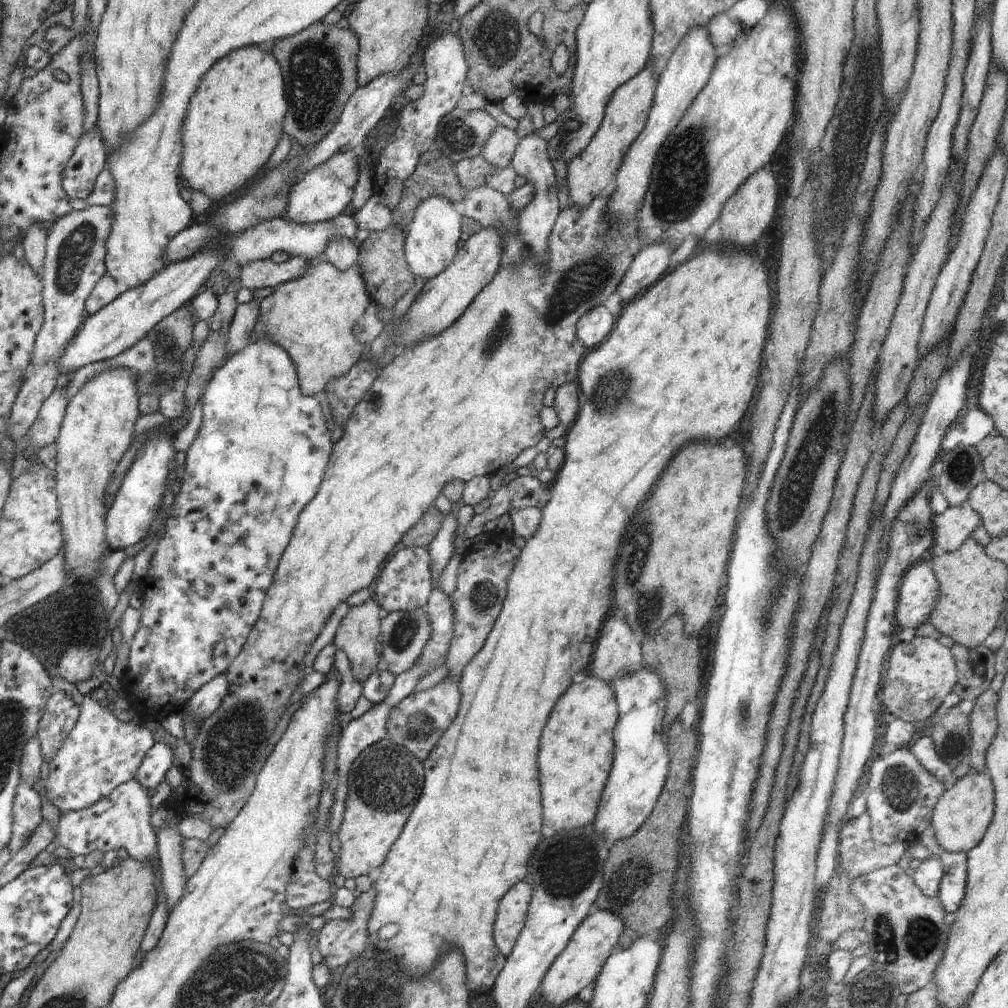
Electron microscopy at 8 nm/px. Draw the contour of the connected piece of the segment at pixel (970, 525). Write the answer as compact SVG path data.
M966 504L962 506L949 506L949 508L934 516L935 542L934 545L939 552L956 552L960 546L976 532L982 520Z

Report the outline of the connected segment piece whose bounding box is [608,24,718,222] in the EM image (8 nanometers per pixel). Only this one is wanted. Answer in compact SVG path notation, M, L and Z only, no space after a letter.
M706 24L696 26L682 38L682 42L676 46L673 56L668 60L664 71L660 74L646 126L628 148L623 162L615 174L616 188L612 190L610 200L608 200L608 214L612 214L618 222L626 222L626 220L632 220L634 216L639 215L644 196L648 192L650 174L652 174L652 166L656 161L656 154L658 154L660 146L664 144L664 140L668 138L668 134L672 134L672 130L680 122L682 114L690 108L694 98L708 83L718 60L715 49L716 46L712 46L712 42L710 42L708 26Z

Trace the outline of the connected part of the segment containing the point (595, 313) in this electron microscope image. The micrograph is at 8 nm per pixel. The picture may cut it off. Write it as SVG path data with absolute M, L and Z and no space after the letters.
M604 305L596 306L576 322L576 336L586 349L599 346L614 329L616 319Z

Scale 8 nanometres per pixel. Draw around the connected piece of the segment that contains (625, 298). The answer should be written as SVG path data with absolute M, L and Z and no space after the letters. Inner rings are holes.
M654 242L642 246L632 262L628 274L622 278L622 284L616 288L622 305L630 303L642 290L655 284L669 268L671 255L674 253L668 242Z

